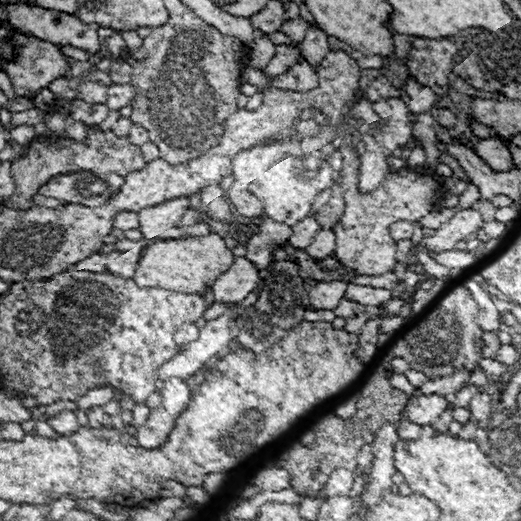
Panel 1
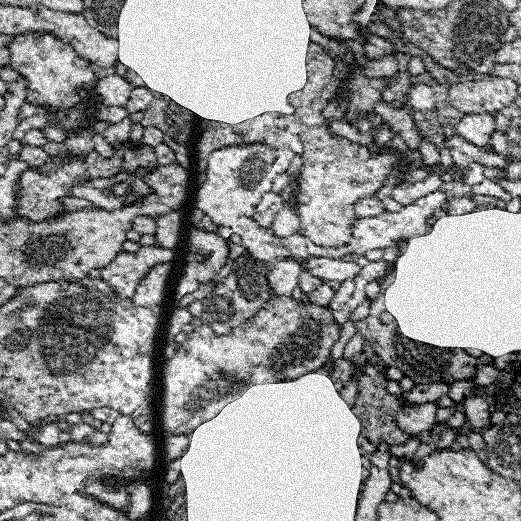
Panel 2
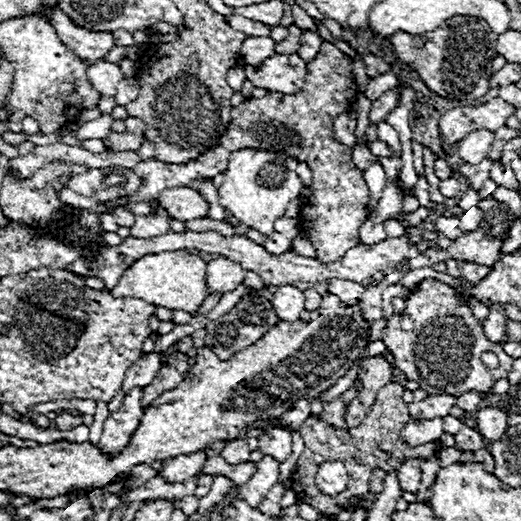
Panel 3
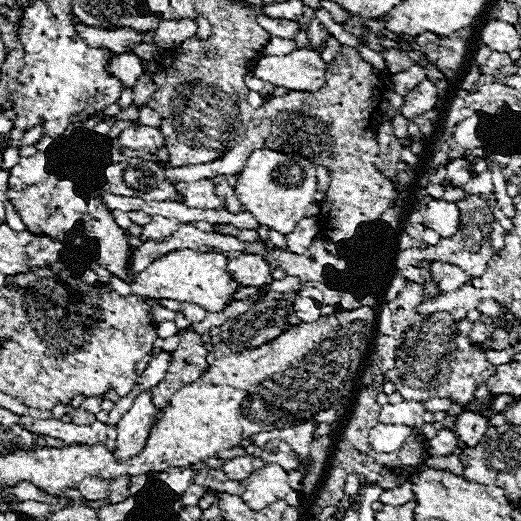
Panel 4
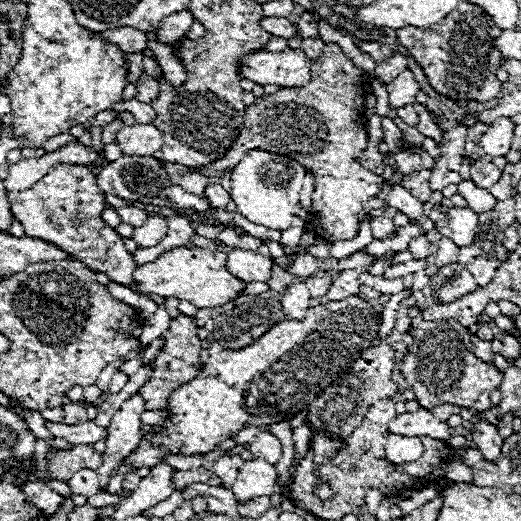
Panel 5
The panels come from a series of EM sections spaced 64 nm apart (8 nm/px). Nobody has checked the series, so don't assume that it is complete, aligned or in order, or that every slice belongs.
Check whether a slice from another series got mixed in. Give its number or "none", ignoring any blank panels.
none

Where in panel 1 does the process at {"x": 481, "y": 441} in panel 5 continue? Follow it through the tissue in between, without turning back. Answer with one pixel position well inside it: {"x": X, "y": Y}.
{"x": 481, "y": 407}

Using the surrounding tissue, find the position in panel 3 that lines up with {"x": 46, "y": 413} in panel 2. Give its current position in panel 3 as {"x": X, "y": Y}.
{"x": 34, "y": 404}

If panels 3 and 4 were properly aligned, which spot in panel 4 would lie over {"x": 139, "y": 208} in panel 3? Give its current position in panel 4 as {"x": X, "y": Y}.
{"x": 154, "y": 204}

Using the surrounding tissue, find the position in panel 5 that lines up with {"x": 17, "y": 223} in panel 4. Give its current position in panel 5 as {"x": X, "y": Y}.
{"x": 12, "y": 221}

